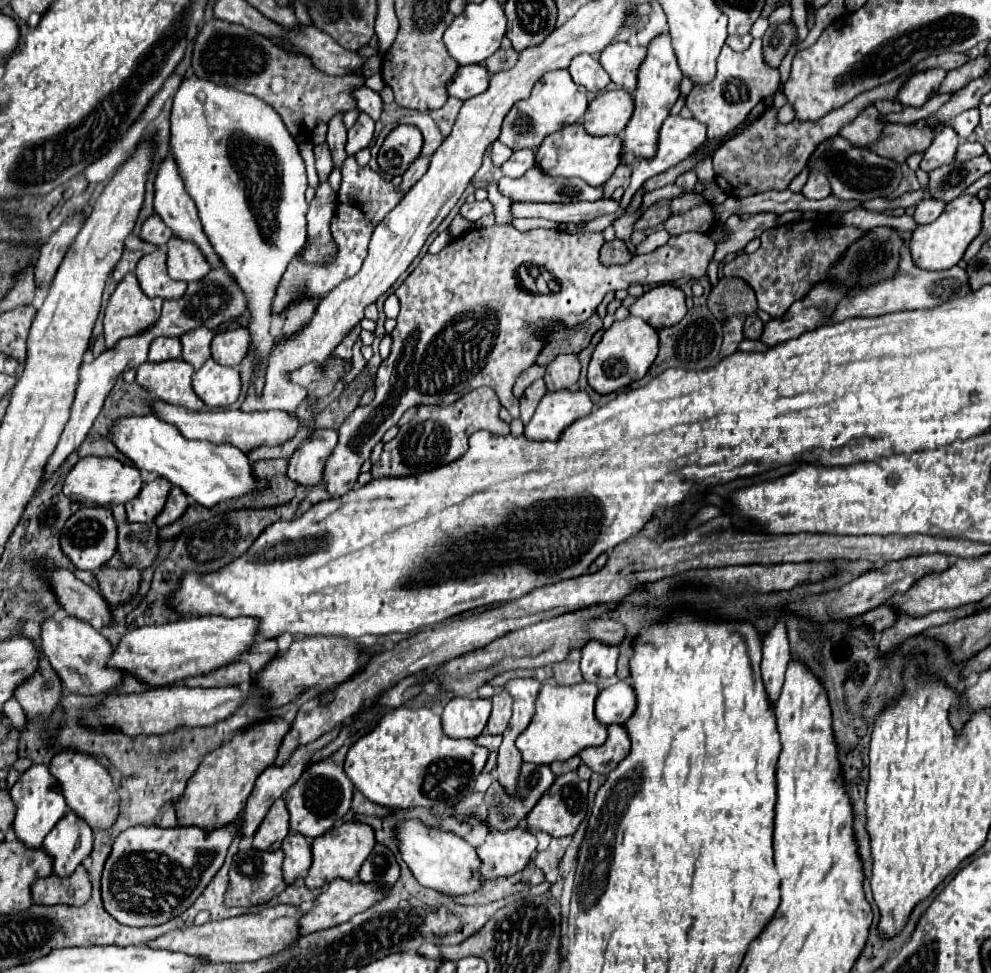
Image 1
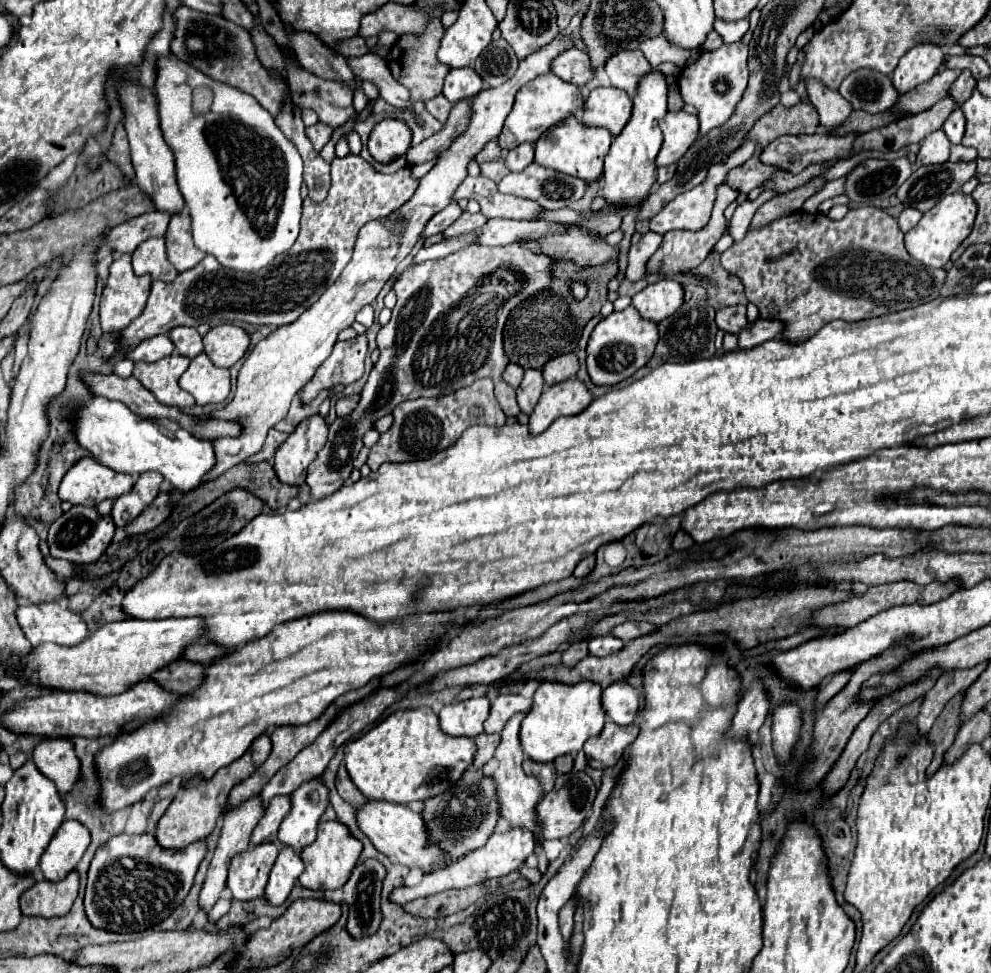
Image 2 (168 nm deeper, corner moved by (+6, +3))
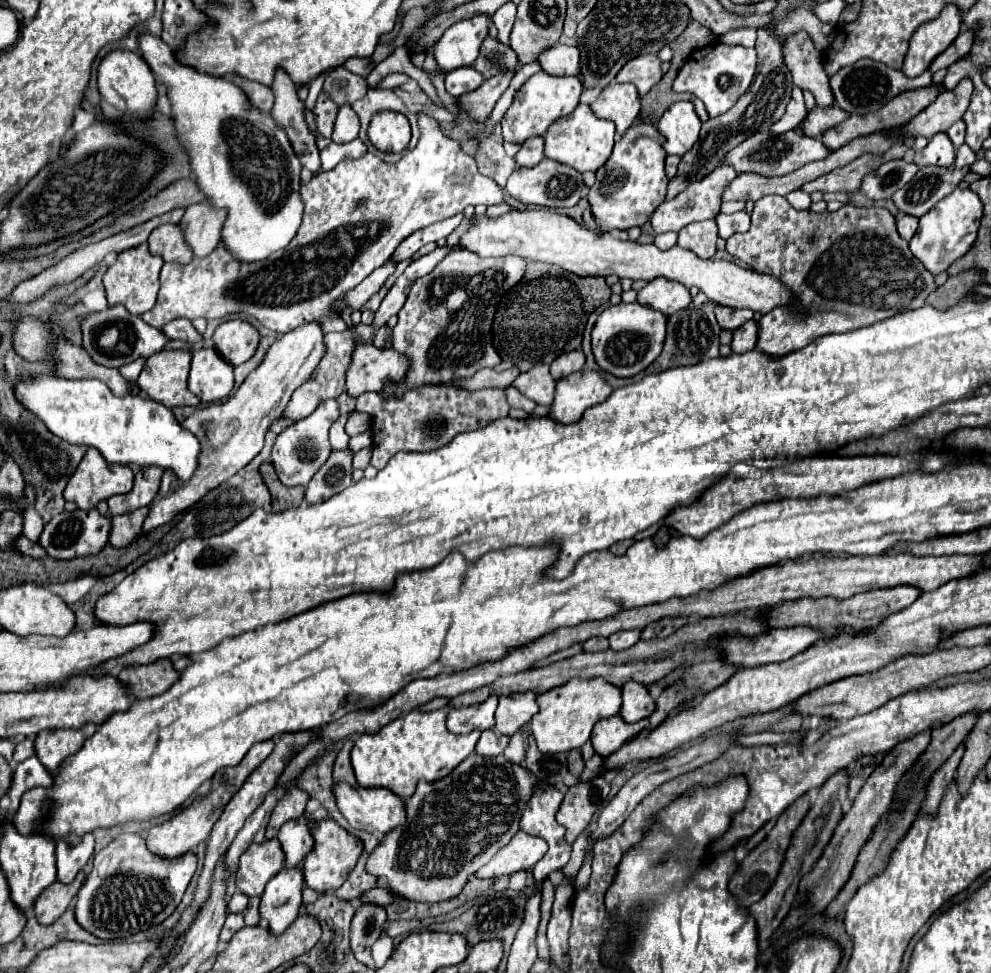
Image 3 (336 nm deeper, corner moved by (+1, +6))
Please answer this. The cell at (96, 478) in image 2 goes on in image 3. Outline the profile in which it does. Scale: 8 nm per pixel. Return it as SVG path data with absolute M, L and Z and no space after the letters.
M89 449L83 457L83 461L79 463L77 471L71 475L67 487L65 487L65 499L67 501L75 501L77 507L81 509L91 509L95 507L99 501L103 499L109 499L113 495L119 495L119 493L125 493L133 487L133 471L125 465L109 465L101 453L97 453L97 449Z

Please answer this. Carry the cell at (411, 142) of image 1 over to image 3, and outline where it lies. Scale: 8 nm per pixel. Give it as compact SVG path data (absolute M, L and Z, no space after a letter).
M379 111L369 125L369 141L385 153L401 153L411 141L411 127L405 115L395 111Z

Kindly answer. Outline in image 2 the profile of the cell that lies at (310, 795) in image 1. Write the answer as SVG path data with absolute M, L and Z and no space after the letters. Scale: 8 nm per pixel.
M314 778L304 782L290 798L292 810L280 824L278 840L282 846L300 852L316 838L316 826L328 806L328 790L318 778Z

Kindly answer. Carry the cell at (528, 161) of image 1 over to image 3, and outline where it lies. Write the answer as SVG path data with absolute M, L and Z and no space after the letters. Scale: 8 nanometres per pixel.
M533 137L521 145L521 151L515 155L515 161L519 167L535 167L543 157L543 137Z

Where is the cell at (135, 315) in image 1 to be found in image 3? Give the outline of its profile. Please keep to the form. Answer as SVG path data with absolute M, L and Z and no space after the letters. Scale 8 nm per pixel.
M139 245L133 249L127 249L117 255L117 261L105 271L103 275L103 285L107 291L107 303L109 307L123 305L129 313L141 315L149 311L155 301L157 301L157 291L159 291L159 271L163 267L161 257L151 257L147 245Z

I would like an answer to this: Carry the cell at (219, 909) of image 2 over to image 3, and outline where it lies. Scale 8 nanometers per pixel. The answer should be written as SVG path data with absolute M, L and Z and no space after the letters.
M236 892L228 902L228 910L232 913L240 913L244 911L248 905L249 897L246 895Z

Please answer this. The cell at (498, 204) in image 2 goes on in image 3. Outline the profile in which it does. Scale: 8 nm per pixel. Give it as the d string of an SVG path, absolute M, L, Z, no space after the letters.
M417 113L417 119L421 139L417 147L407 151L399 163L385 163L373 153L367 153L361 159L345 159L335 169L319 173L309 183L303 183L301 197L305 203L305 215L301 231L285 249L273 253L265 261L241 263L233 259L231 253L227 253L227 249L219 243L213 253L203 259L193 259L189 265L165 263L161 269L161 289L157 295L157 303L153 309L143 313L141 319L161 329L165 323L179 317L221 319L225 315L245 313L249 317L255 317L263 327L281 335L309 321L319 321L323 333L345 331L347 323L343 323L343 319L327 319L331 303L341 297L341 293L361 283L373 269L383 265L405 237L425 225L461 213L467 205L505 203L505 189L499 187L491 177L479 173L475 159L461 151L459 141L453 141L443 135L439 123L433 117Z

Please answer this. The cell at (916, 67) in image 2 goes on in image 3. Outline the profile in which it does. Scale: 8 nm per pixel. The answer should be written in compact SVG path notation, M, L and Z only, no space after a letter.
M949 5L941 11L941 17L921 25L917 33L913 33L909 41L909 51L903 61L903 73L907 77L917 77L929 69L933 57L937 57L943 49L947 49L961 29L961 13L955 5Z

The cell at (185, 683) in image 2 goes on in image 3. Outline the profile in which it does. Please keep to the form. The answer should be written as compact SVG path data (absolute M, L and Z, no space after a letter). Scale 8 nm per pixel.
M157 659L149 665L123 667L117 677L133 685L133 695L137 699L147 699L165 693L179 679L179 673L175 671L171 659Z

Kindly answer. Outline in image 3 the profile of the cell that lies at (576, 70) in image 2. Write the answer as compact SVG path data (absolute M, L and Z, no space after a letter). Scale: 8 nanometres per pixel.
M555 45L539 55L539 63L543 71L549 75L575 75L579 77L579 49L569 45Z

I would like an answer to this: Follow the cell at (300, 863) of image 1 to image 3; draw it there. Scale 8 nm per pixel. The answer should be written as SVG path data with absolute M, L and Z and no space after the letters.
M291 867L281 869L265 887L261 895L261 919L269 923L273 933L283 933L299 915L303 887L303 869Z

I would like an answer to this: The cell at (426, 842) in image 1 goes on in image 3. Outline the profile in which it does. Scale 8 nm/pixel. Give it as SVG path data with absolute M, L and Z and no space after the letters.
M335 785L335 799L337 799L337 807L339 811L345 815L345 819L349 821L349 825L353 829L361 829L367 833L377 835L379 839L383 839L389 831L403 827L407 823L407 811L405 811L405 801L401 797L397 797L395 793L391 793L389 789L381 789L381 787L349 787L349 785Z

